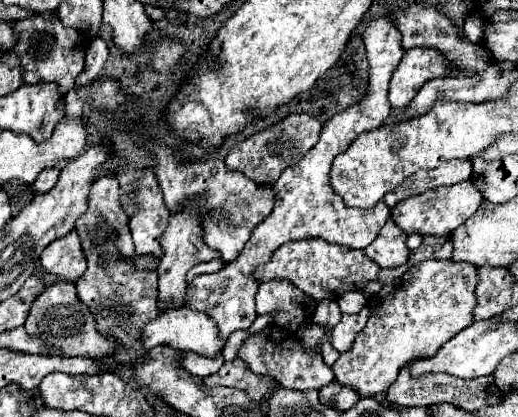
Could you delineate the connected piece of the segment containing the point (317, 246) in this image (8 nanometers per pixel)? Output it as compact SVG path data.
M303 239L303 241L289 241L281 245L271 255L269 263L257 267L254 276L257 283L287 279L315 301L323 301L323 299L339 299L347 291L363 289L365 283L377 279L377 271L379 265L371 261L361 249L329 245L323 239Z

